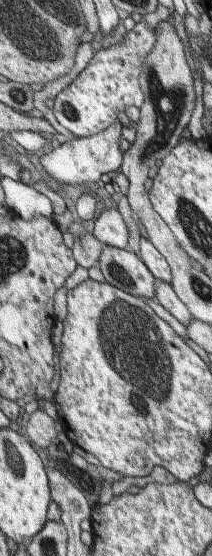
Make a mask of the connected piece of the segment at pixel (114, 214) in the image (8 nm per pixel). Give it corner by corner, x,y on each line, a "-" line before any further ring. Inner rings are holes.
117,209
103,210
95,220
93,234
108,246
128,250
130,231

